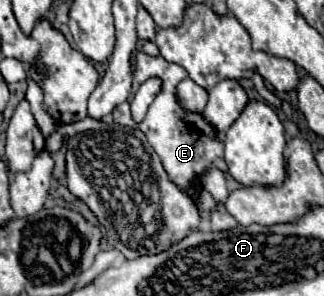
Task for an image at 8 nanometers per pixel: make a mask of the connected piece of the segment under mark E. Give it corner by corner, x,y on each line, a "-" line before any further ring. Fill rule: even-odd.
138,52
136,54
136,68
134,68
134,88
138,88
140,82
146,82
148,78
160,78
162,80
162,90
156,94
154,102
150,104
148,112
146,112
146,118
142,122
134,122
132,120
132,114
130,114
130,98
116,106
112,116
114,116
114,122
120,124
120,126
132,126
132,128
138,128
146,134
150,146
156,150
156,154
162,158
162,164
164,164
164,170
170,174
170,178
180,186
180,190
184,190
186,194
192,196
192,182
198,178
198,174
202,174
204,170
216,166
224,172
228,172
226,168
226,162
224,162
224,146
222,142
216,140
216,130
210,126
210,124
186,124
184,118
202,118
200,114
194,114
194,112
188,112
180,106
178,98
176,98
176,84
180,80
184,80
188,74
182,66
178,64
172,64
168,60
164,60
162,56
148,56
144,52

